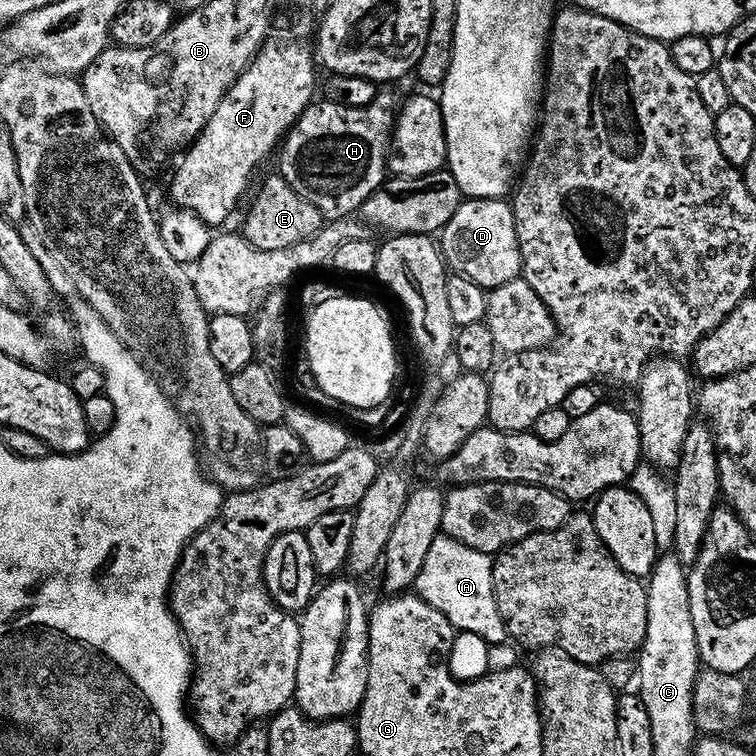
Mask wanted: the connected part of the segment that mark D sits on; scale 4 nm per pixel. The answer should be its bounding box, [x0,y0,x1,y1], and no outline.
[438,199,522,290]

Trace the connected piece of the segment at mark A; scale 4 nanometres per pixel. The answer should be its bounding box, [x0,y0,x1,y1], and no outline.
[414,538,509,646]

